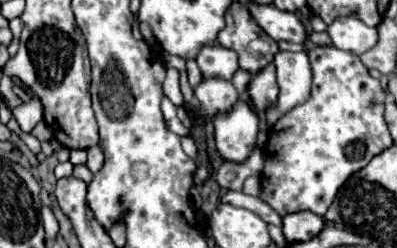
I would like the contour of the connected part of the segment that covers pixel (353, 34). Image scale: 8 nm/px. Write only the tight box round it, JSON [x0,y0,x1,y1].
[328,17,378,55]

